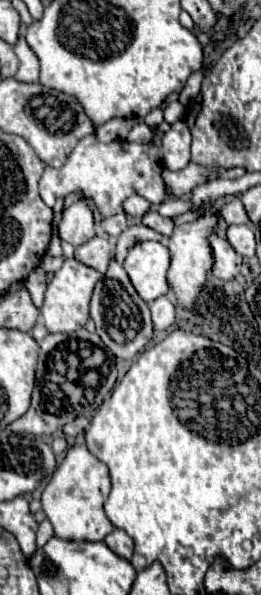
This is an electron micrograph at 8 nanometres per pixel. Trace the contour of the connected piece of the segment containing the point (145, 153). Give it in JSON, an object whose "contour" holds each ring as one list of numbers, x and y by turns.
{"contour":[[85,136,69,154,65,166,61,166,59,170,45,166,43,178,39,182,39,192,47,206,55,206,57,198,67,198,71,194,77,194,79,198,91,198,101,218,123,212,123,202,131,194,139,194,153,206,159,206,167,198,161,178,161,150,153,142,137,144,121,140,103,144,95,136]]}

